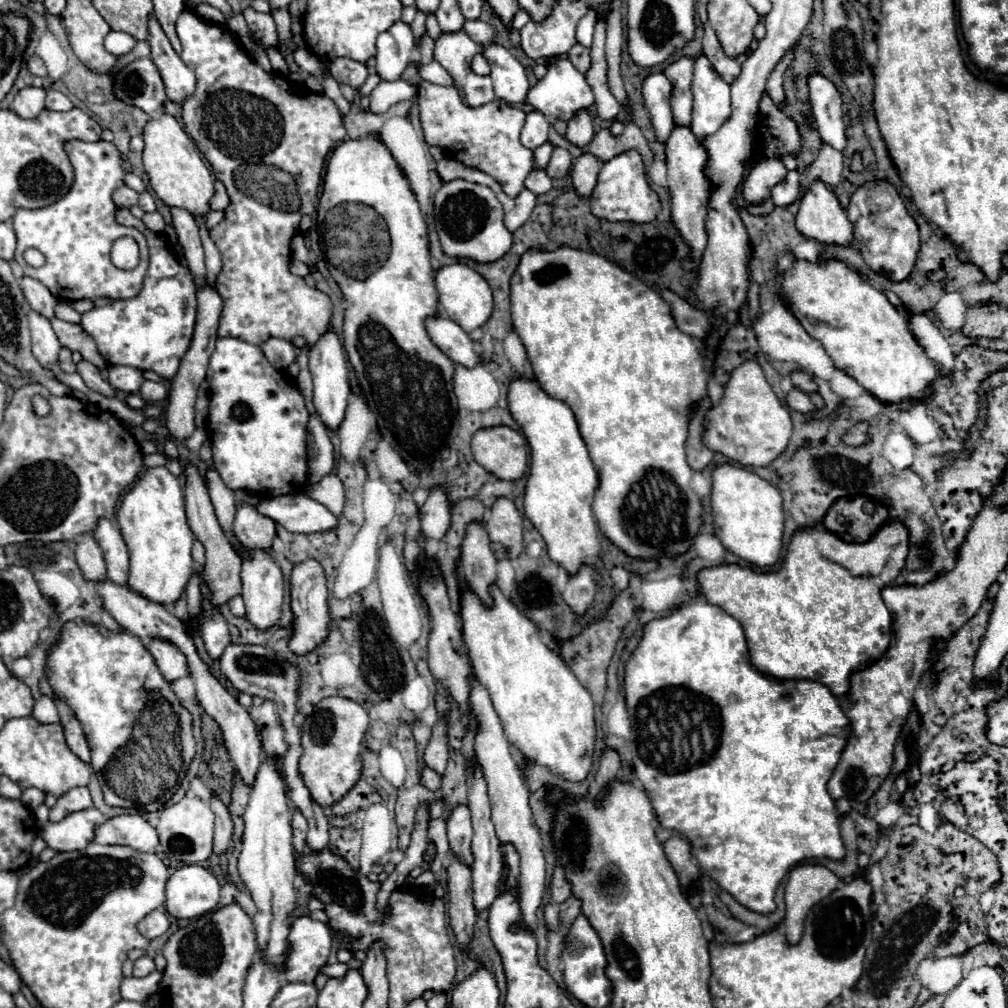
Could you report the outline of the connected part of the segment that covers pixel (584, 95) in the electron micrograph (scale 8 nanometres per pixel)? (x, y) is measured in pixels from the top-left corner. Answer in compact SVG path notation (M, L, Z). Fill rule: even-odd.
M560 60L548 66L548 72L544 78L540 78L536 82L536 86L532 86L526 94L526 104L534 106L538 112L552 116L552 118L560 118L560 120L570 120L574 116L576 110L580 108L588 108L590 104L594 104L594 94L584 78L584 74L580 74L570 60Z

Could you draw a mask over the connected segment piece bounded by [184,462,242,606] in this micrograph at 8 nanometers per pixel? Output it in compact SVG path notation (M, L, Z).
M188 462L184 466L184 478L186 478L186 488L184 488L184 500L186 500L186 516L188 516L188 524L194 532L194 536L204 544L206 548L206 564L204 564L204 582L210 588L210 602L212 606L220 606L224 602L228 602L230 598L238 596L242 590L242 580L240 580L240 568L242 568L242 558L238 556L238 552L230 546L230 542L226 540L216 514L214 514L214 506L210 502L208 496L208 486L198 470L196 464Z

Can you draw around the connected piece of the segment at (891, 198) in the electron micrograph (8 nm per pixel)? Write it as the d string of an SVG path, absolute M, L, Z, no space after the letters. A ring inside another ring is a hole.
M886 180L866 182L852 194L846 212L856 232L862 232L860 236L864 240L864 246L860 252L866 264L876 272L886 274L894 282L904 280L916 262L916 254L920 250L920 238L918 238L918 226L914 218L908 214L898 190ZM874 220L882 224L872 224Z

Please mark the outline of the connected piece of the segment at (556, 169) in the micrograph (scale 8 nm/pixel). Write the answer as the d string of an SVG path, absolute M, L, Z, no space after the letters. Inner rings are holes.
M554 148L552 158L550 158L548 166L546 166L546 172L548 172L550 178L562 178L562 176L568 174L570 166L572 166L570 152L566 148Z

